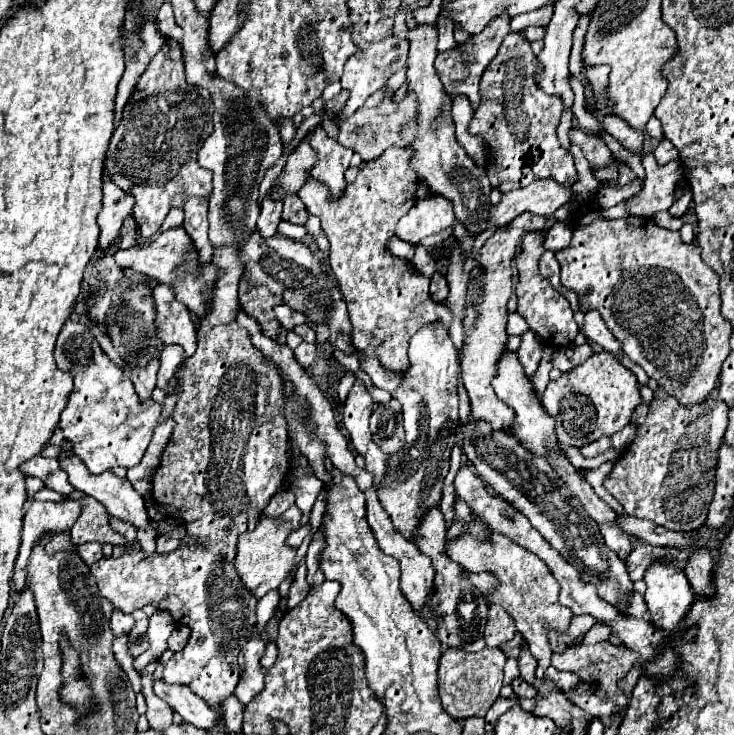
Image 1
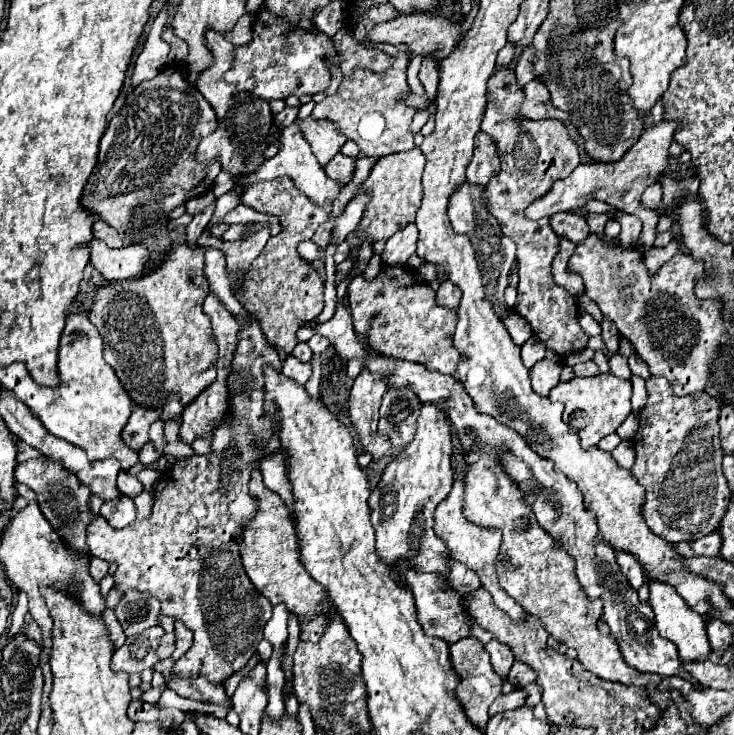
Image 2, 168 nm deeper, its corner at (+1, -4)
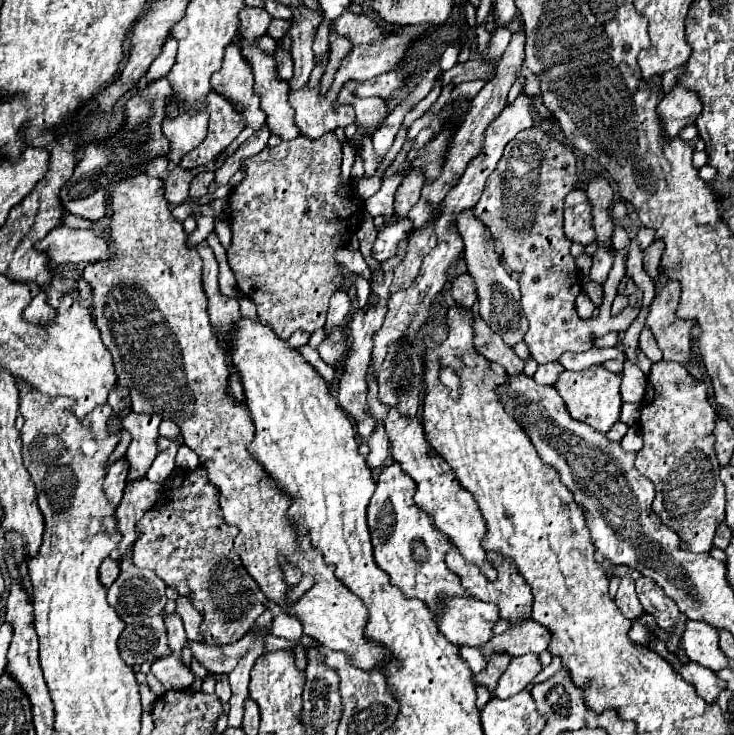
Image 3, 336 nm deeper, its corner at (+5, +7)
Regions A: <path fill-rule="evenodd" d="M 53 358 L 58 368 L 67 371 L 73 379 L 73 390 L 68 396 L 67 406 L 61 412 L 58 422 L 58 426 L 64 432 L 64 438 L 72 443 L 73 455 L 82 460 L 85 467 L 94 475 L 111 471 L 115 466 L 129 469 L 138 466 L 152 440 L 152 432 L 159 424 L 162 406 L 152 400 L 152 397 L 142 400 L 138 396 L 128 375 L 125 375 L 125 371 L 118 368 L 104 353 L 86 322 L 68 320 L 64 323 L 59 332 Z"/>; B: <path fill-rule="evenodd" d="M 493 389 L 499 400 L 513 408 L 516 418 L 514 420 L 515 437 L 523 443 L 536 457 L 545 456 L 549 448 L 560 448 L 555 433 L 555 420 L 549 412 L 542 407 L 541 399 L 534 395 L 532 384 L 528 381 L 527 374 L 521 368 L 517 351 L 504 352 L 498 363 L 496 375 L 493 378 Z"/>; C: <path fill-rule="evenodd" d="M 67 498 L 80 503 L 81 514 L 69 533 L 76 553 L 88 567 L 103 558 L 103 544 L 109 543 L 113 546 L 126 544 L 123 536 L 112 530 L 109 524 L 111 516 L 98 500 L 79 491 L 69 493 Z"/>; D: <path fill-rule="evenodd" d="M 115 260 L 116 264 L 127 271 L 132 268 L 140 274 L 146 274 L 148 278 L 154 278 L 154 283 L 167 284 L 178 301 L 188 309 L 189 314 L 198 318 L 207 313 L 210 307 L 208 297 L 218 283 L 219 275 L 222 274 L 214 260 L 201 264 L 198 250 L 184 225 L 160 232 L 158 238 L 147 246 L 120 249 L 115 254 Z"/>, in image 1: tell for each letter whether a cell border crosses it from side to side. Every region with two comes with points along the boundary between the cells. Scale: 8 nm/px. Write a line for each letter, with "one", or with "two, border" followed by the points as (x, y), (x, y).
A: one
B: one
C: two, border (102, 544), (95, 541), (84, 541), (75, 545)
D: one

